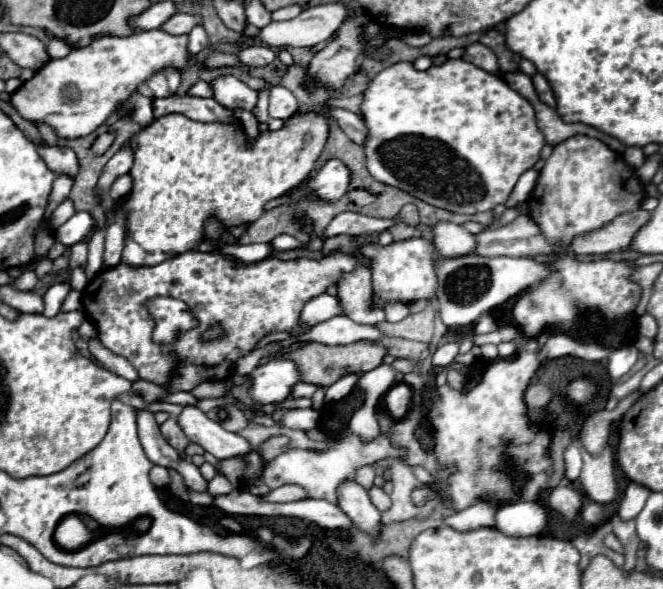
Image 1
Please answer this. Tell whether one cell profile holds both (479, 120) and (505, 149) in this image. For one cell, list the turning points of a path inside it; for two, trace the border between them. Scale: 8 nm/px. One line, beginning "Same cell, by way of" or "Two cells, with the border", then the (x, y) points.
Same cell, by way of (502, 135)

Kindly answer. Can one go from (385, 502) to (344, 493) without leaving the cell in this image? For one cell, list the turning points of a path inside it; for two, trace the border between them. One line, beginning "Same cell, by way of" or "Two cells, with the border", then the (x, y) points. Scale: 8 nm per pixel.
Two cells, with the border (368, 490), (369, 497), (371, 498), (373, 505), (375, 505), (375, 507), (377, 507), (377, 509), (381, 512)

